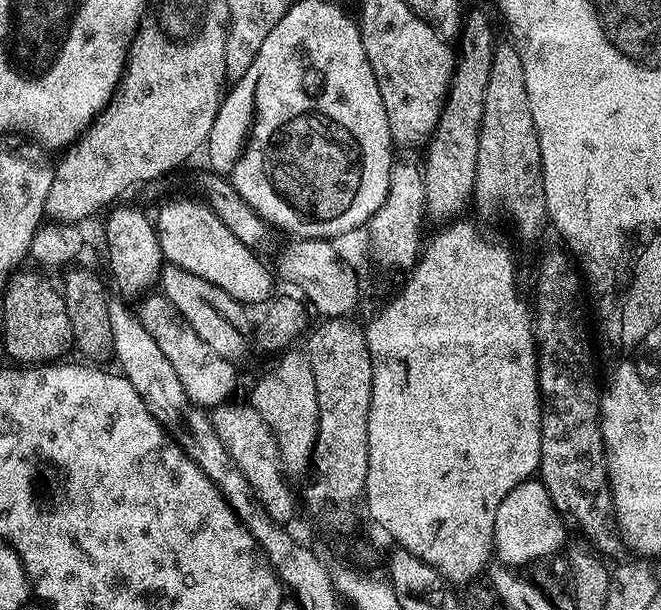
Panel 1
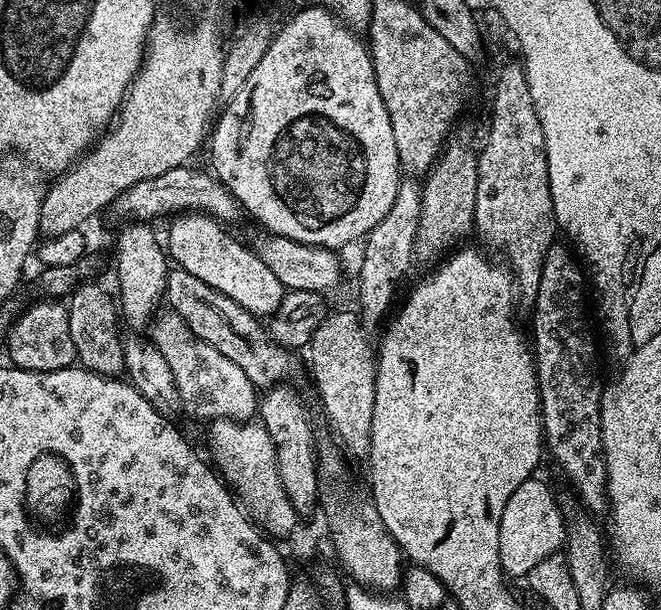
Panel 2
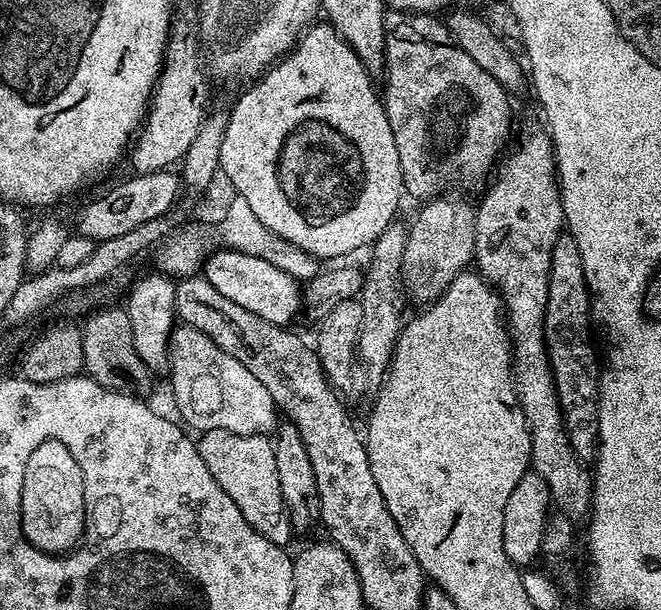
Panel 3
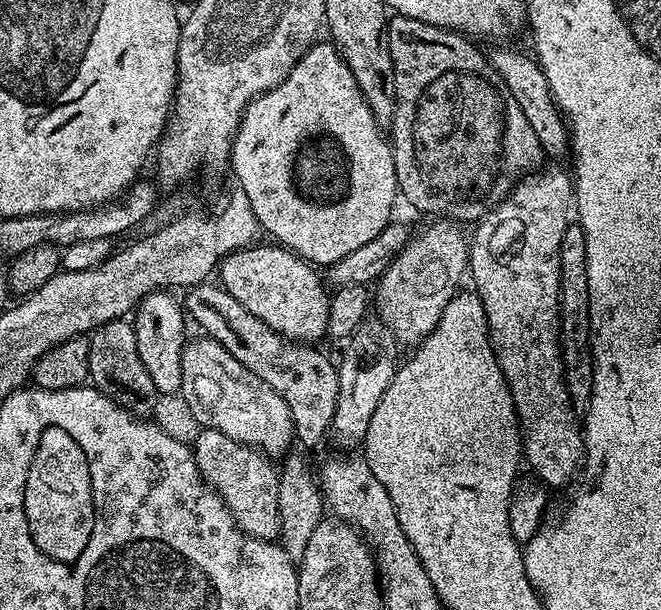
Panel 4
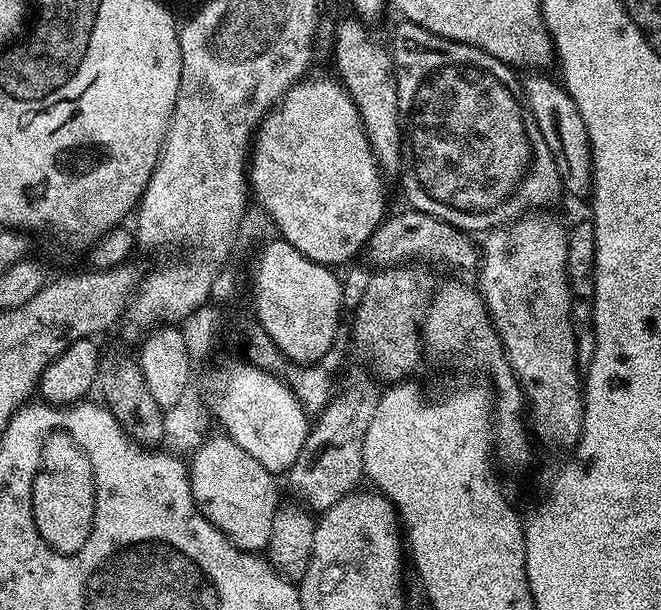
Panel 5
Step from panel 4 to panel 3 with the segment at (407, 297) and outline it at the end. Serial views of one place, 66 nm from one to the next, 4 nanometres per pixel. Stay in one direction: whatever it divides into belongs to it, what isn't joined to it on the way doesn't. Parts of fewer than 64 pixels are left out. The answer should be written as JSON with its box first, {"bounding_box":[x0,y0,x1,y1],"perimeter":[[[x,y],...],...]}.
{"bounding_box":[400,198,476,306],"perimeter":[[[433,198],[423,205],[424,208],[416,217],[413,218],[412,224],[407,225],[408,237],[406,238],[406,254],[402,254],[402,262],[400,263],[400,279],[402,287],[409,297],[412,296],[420,303],[420,306],[427,306],[433,300],[437,300],[445,290],[450,286],[450,282],[454,282],[454,278],[459,276],[473,263],[476,251],[474,250],[474,234],[476,233],[476,208],[473,205],[468,205],[464,200],[444,200],[445,198]]]}

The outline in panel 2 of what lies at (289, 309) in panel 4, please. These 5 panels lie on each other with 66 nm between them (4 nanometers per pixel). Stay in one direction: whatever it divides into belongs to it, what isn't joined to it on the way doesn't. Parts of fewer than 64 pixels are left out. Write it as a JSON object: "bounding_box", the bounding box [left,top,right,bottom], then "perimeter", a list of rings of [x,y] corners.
{"bounding_box":[166,212,286,318],"perimeter":[[[190,212],[177,215],[169,224],[172,225],[168,228],[168,240],[166,236],[166,252],[175,267],[194,274],[194,278],[202,278],[206,286],[214,286],[214,290],[238,302],[238,306],[242,306],[251,316],[268,318],[278,310],[286,293],[282,282],[278,282],[274,270],[270,270],[270,266],[266,266],[266,262],[262,262],[262,258],[258,258],[251,247],[244,248],[242,241],[235,240],[230,233],[224,232],[228,230],[221,221],[199,212]]]}

